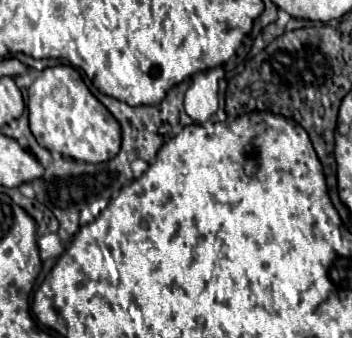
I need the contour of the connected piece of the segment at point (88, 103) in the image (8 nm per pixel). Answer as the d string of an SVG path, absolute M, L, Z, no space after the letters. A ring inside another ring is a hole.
M70 65L48 67L38 75L38 79L28 87L28 111L30 129L36 141L50 151L58 151L86 163L108 161L120 151L122 135L118 121L92 95L80 73Z

